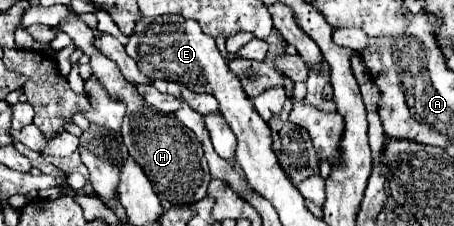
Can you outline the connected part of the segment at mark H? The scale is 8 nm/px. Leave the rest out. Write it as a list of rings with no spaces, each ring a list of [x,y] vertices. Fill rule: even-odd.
[[[79,17],[61,21],[59,29],[65,31],[73,39],[77,49],[81,49],[85,55],[91,57],[89,65],[93,69],[93,77],[97,77],[97,81],[109,93],[109,97],[127,105],[127,115],[121,127],[123,143],[129,149],[129,155],[133,157],[133,161],[139,163],[145,175],[149,177],[153,189],[159,193],[161,205],[165,209],[191,207],[201,197],[205,197],[207,185],[211,181],[211,173],[209,173],[201,143],[197,141],[195,133],[189,127],[185,127],[177,117],[171,117],[169,113],[159,113],[157,109],[153,109],[137,93],[137,89],[121,75],[119,67],[113,61],[109,61],[103,53],[99,53],[99,49],[95,49],[91,29]],[[193,165],[199,165],[199,167],[193,167]]]

